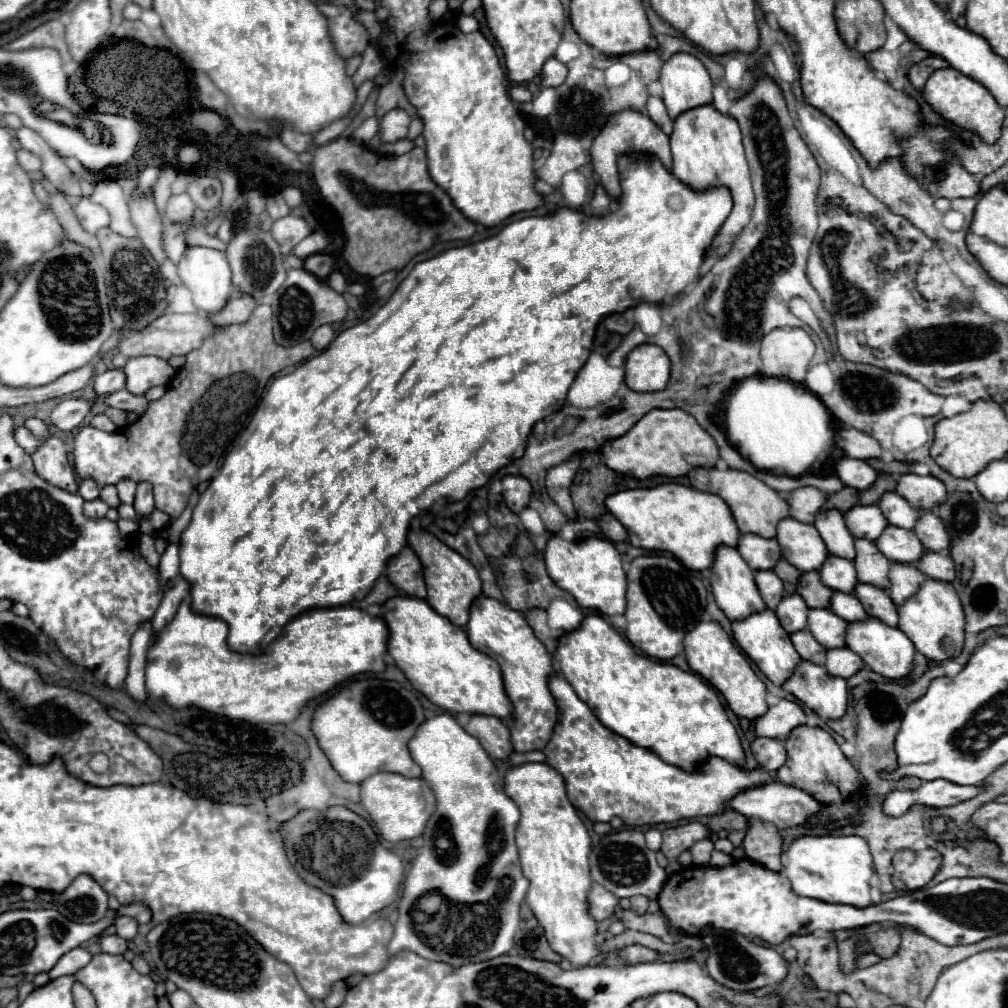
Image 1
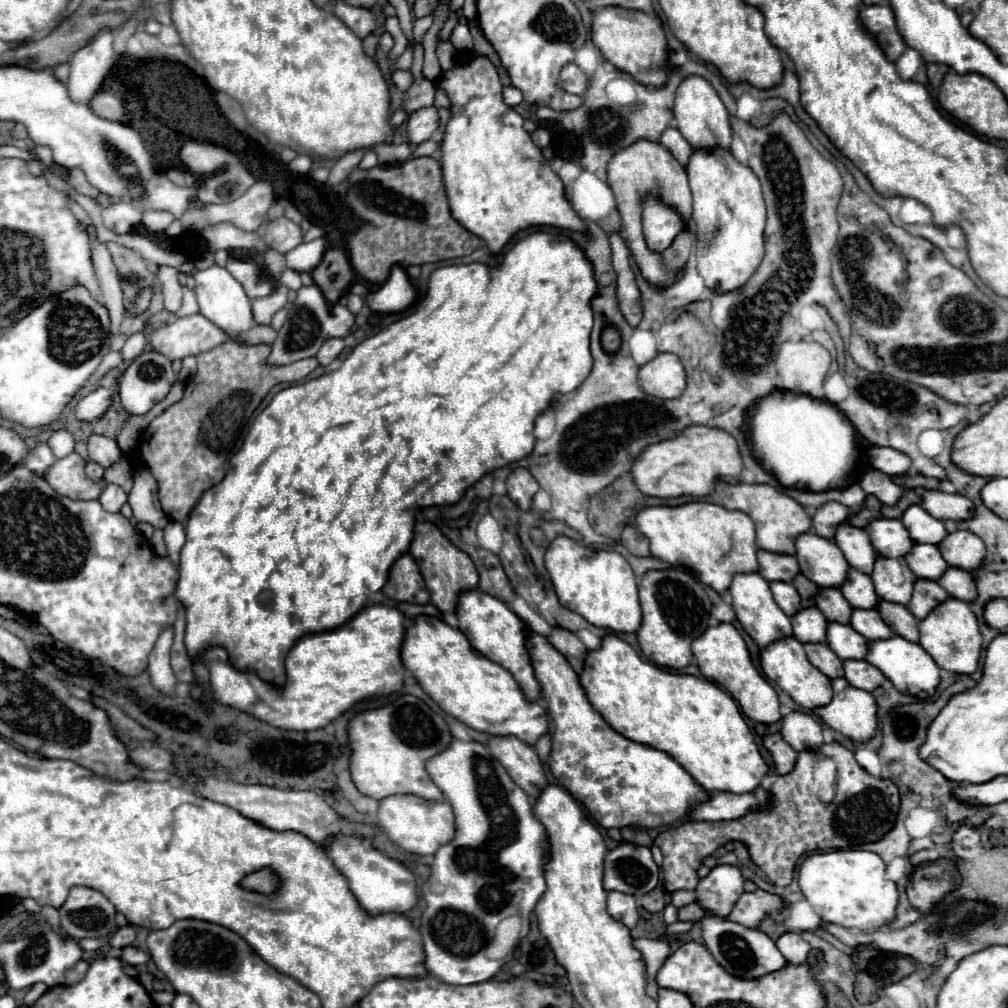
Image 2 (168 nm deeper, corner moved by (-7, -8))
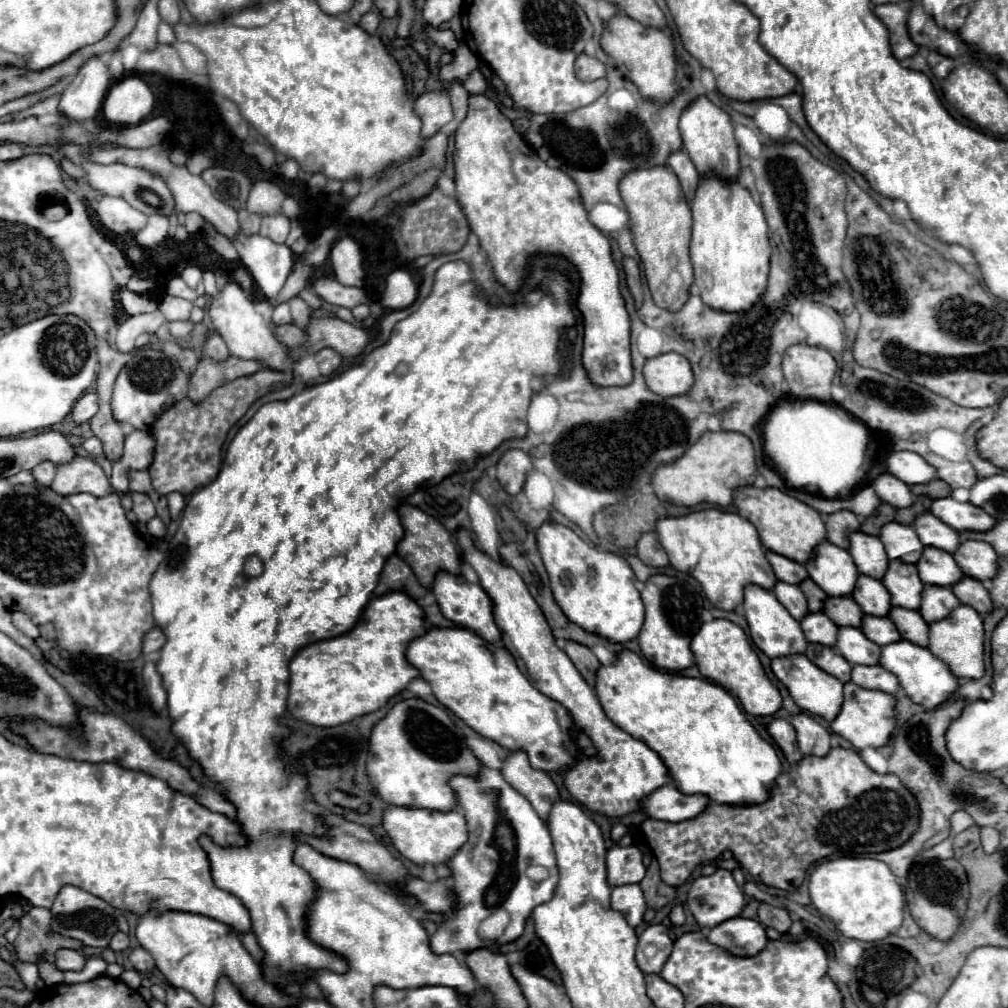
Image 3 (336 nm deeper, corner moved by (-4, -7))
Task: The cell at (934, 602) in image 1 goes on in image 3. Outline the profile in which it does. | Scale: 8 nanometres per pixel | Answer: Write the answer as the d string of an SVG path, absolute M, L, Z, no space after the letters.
M959 605L947 619L931 623L929 639L929 651L945 661L955 677L981 679L985 675L985 629L981 615L973 607Z

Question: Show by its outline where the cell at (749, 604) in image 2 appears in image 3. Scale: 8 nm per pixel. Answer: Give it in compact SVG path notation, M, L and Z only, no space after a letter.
M749 585L745 589L743 609L745 609L745 617L747 617L747 623L749 623L749 631L751 631L753 643L769 659L789 657L789 655L795 655L795 653L805 653L807 639L803 635L803 629L801 629L799 621L789 615L789 611L777 601L777 597L775 597L773 591L765 591L765 589L757 587L757 585Z

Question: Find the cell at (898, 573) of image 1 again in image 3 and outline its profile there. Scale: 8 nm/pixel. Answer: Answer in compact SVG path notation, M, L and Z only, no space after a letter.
M925 585L921 609L919 613L927 623L935 623L945 619L953 609L957 609L961 601L953 595L949 587L937 587L937 585Z

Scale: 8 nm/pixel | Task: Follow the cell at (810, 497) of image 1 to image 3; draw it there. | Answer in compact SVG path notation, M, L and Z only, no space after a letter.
M837 511L837 513L827 517L825 527L827 527L827 541L847 549L849 547L849 535L859 531L861 519L857 515L853 515L851 511Z

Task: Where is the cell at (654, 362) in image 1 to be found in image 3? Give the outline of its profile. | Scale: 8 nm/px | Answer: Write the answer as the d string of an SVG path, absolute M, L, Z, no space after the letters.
M663 353L647 359L643 377L647 381L647 387L663 397L685 395L693 385L691 365L679 353Z

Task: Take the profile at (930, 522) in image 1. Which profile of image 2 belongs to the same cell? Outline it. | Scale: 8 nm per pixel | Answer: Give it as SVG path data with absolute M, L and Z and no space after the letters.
M956 530L948 534L938 548L950 566L964 570L976 570L984 558L984 542L968 530Z

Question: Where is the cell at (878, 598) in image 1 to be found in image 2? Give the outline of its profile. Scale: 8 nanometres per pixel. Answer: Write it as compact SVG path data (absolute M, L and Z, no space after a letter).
M880 600L876 610L880 612L882 620L890 626L890 630L906 640L912 640L912 642L918 642L918 620L908 612L906 606L902 604L894 604L894 602L886 602L886 600Z

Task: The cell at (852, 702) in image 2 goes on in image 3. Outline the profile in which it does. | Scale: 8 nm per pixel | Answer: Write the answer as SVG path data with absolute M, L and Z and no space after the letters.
M847 683L845 685L845 703L841 709L841 715L837 715L837 719L831 723L831 729L845 737L847 741L851 741L859 751L861 749L879 749L883 745L889 743L891 733L897 725L897 709L895 709L897 697L889 695L885 691L871 691L871 689L863 689L855 683Z

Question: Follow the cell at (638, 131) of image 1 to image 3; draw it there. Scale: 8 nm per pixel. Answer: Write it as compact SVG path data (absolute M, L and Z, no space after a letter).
M651 167L627 173L619 183L619 191L631 217L633 241L643 259L653 301L663 309L679 311L689 299L689 287L693 283L693 267L689 261L691 209L679 179L669 167Z

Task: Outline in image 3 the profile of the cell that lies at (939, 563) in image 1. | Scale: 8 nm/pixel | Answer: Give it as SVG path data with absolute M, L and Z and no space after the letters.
M963 577L963 581L953 585L951 589L953 589L953 593L957 595L957 599L963 605L971 605L981 615L987 615L987 613L993 611L993 603L991 603L989 591L981 581L971 579L971 577Z

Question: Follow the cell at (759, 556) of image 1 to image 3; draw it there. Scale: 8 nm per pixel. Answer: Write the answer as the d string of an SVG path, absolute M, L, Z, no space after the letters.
M767 551L767 559L769 563L773 565L773 571L775 571L775 577L779 581L785 581L785 583L795 583L799 585L801 581L805 581L809 577L809 573L805 571L805 565L797 563L797 561L791 561L779 553L773 553L773 551Z

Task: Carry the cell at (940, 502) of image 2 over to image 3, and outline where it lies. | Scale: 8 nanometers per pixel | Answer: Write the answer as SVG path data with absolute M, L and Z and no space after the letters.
M951 497L935 499L931 513L955 531L989 531L997 523L991 515L981 511L981 507L973 507L971 503L959 503Z

